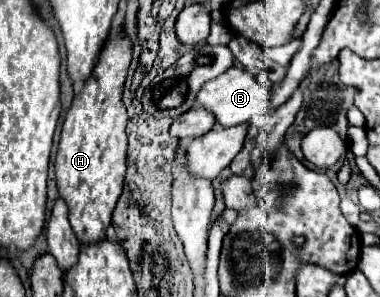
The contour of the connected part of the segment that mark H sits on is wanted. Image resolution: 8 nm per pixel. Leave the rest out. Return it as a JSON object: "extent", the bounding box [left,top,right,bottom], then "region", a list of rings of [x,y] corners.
{"extent":[54,32,130,244],"region":[[[120,32],[118,38],[108,38],[100,60],[92,70],[92,76],[84,82],[82,92],[74,98],[56,152],[54,174],[60,198],[68,206],[70,226],[82,244],[96,244],[106,238],[106,230],[112,224],[112,212],[122,192],[126,174],[126,108],[122,104],[122,86],[130,66],[130,42]]]}

